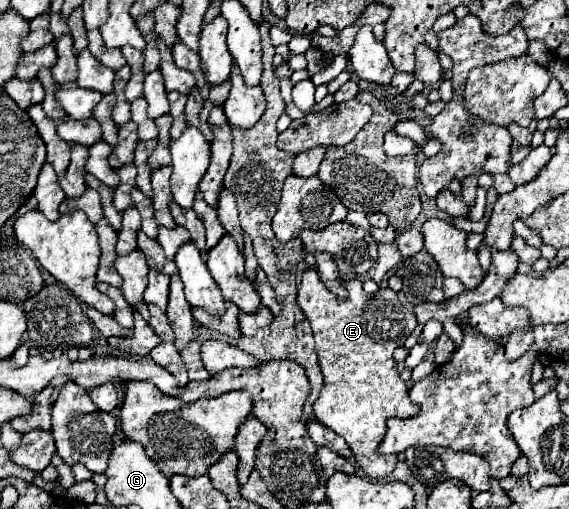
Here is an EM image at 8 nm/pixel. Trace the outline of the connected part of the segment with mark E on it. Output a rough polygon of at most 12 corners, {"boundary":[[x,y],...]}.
{"boundary":[[302,274],[324,386],[312,408],[360,470],[416,406],[392,352],[416,328],[390,288]]}

